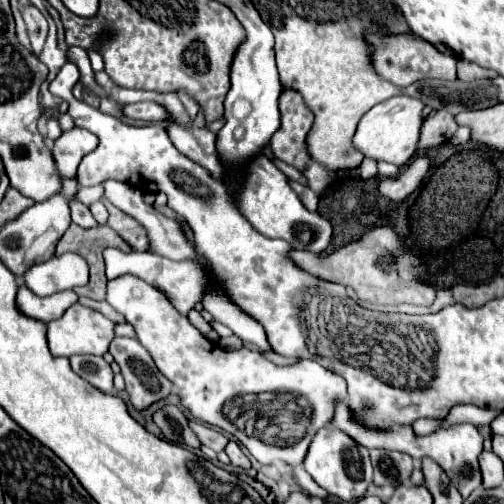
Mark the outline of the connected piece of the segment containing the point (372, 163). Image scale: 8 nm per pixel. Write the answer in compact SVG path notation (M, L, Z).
M364 158L360 164L360 177L364 180L371 179L378 174L377 162L372 158Z

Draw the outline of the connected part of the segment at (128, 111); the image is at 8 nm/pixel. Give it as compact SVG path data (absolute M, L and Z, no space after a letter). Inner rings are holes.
M138 102L138 104L124 104L122 114L132 118L132 120L142 120L142 122L158 122L158 120L168 120L166 110L160 104L152 102Z

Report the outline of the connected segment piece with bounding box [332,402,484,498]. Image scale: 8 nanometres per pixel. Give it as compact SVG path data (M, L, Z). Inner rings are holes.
M340 402L340 406L336 408L336 418L332 420L332 424L346 432L350 438L354 438L356 442L360 442L362 446L366 448L384 448L384 450L398 450L398 452L404 452L404 454L410 454L412 458L416 456L430 456L430 458L436 458L436 462L440 462L440 466L444 468L444 472L452 478L452 484L460 490L460 494L464 498L468 498L468 494L478 488L482 484L482 478L480 478L480 468L478 468L478 456L482 452L482 434L478 432L478 428L474 424L468 424L468 422L462 422L462 424L452 424L452 426L446 426L446 428L440 428L436 430L434 434L430 436L424 436L424 438L418 438L414 434L412 428L400 428L400 430L394 430L394 432L376 432L376 430L368 430L360 424L356 424L356 420L352 418L348 406L344 402Z

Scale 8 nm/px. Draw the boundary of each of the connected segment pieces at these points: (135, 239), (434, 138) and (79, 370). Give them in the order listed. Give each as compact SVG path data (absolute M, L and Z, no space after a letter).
M102 198L104 206L108 208L108 226L120 236L124 238L136 252L146 252L150 250L148 244L148 234L144 230L144 226L140 226L140 222L136 222L132 216L124 214L122 210L116 210L116 206L112 206L106 198Z
M436 110L422 124L422 134L420 134L418 148L426 150L426 148L434 148L442 142L448 142L454 136L456 130L458 130L458 124L456 124L454 116L446 110Z
M72 356L70 366L80 378L90 382L98 390L106 394L112 392L114 374L110 370L110 364L102 356Z

